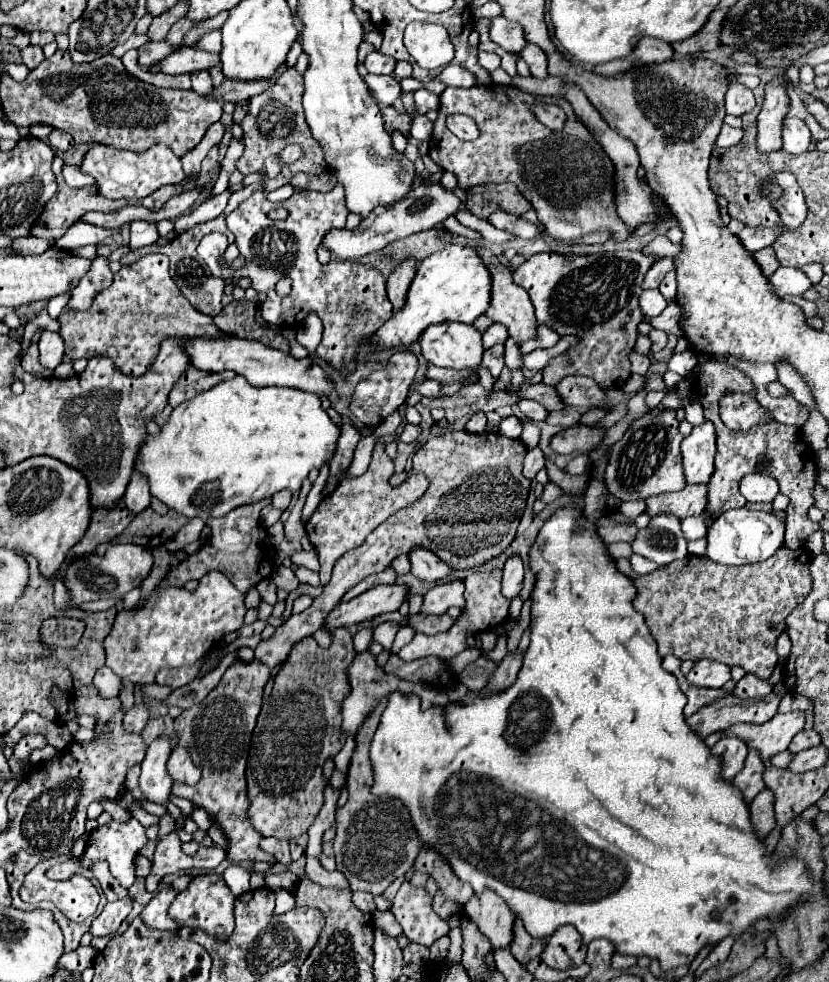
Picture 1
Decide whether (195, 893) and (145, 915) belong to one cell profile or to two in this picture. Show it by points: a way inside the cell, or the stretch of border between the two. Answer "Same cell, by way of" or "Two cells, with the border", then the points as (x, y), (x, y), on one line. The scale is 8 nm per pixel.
Two cells, with the border (178, 892), (171, 906), (168, 906), (167, 913), (171, 919), (175, 920), (179, 929)

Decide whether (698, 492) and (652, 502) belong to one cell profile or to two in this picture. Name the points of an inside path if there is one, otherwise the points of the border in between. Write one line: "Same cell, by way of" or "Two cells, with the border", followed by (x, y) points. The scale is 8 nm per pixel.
Same cell, by way of (675, 500)

